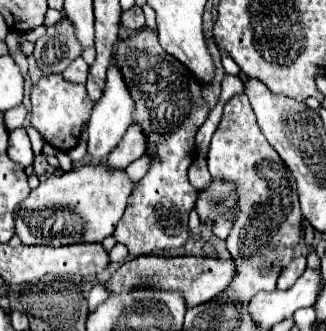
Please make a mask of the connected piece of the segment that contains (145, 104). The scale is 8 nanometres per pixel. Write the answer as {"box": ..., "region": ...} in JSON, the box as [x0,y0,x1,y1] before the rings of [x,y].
{"box":[112,26,210,256],"region":[[[142,26],[134,36],[128,36],[126,40],[122,40],[116,46],[114,60],[136,104],[134,124],[138,124],[146,136],[146,154],[152,158],[152,166],[148,168],[148,174],[134,186],[128,198],[124,216],[120,218],[112,236],[116,238],[118,244],[124,244],[128,248],[130,256],[144,256],[144,254],[152,254],[154,250],[180,248],[188,240],[188,232],[190,232],[188,214],[198,198],[198,192],[188,182],[188,166],[192,164],[196,156],[194,136],[196,136],[196,130],[206,122],[210,114],[210,106],[202,96],[202,84],[196,80],[196,76],[160,46],[158,34],[150,30],[148,26]]]}

